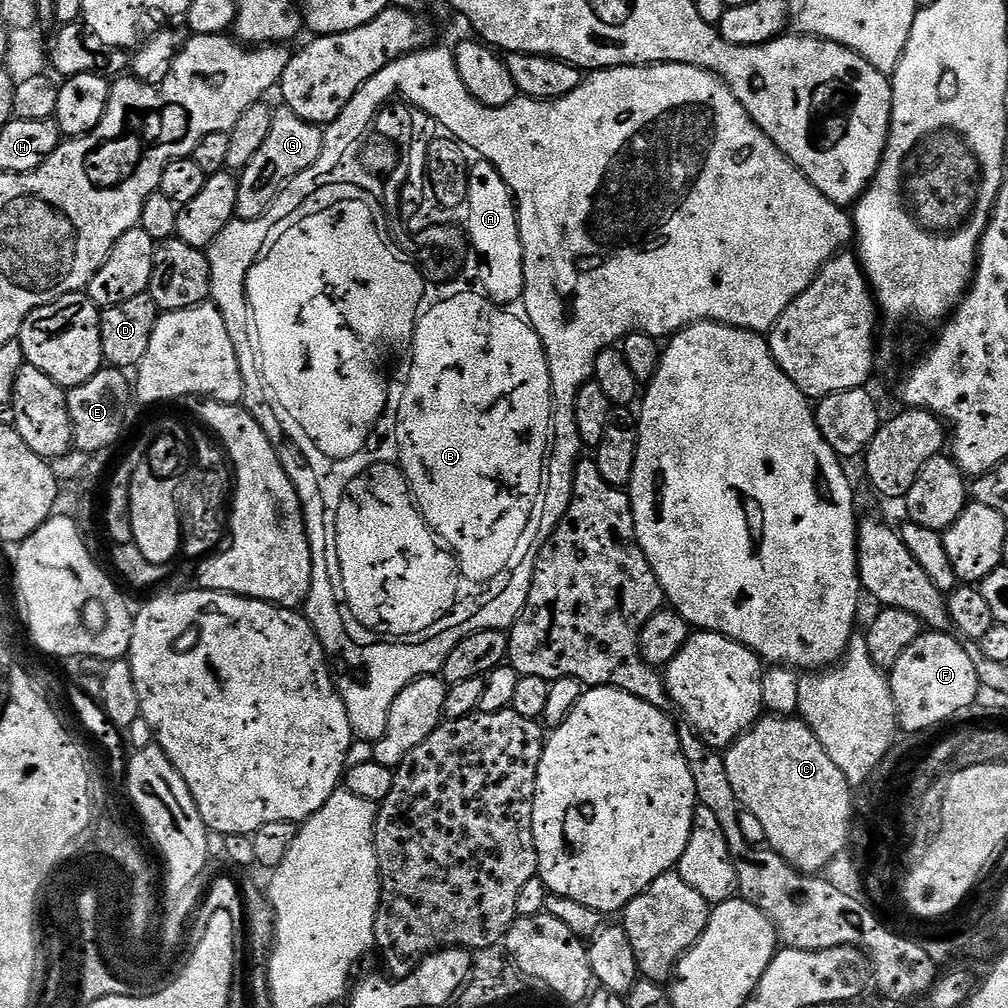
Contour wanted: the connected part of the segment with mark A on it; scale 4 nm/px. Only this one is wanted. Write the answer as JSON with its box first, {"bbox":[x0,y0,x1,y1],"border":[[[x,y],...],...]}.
{"bbox":[458,163,524,310],"border":[[[477,163],[477,176],[470,170],[464,172],[466,188],[464,196],[458,202],[460,214],[470,220],[468,238],[476,242],[474,258],[474,276],[481,282],[474,282],[474,289],[479,289],[486,298],[498,300],[502,307],[512,310],[521,303],[524,295],[524,255],[520,241],[520,227],[516,217],[516,202],[512,191],[498,174],[493,164]]]}

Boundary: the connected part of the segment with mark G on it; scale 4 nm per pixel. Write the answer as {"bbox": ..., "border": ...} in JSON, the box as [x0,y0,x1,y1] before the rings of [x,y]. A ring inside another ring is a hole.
{"bbox":[236,106,324,220],"border":[[[283,106],[277,107],[272,114],[272,125],[270,126],[270,134],[266,134],[266,142],[262,142],[258,154],[254,154],[254,158],[250,158],[248,165],[239,173],[240,185],[238,186],[236,219],[253,220],[262,214],[266,214],[266,210],[278,198],[280,191],[294,178],[298,178],[298,174],[310,170],[310,166],[314,166],[314,162],[318,162],[323,145],[324,128],[321,125],[311,124],[302,118],[298,118],[298,114],[294,114],[294,110]]]}

